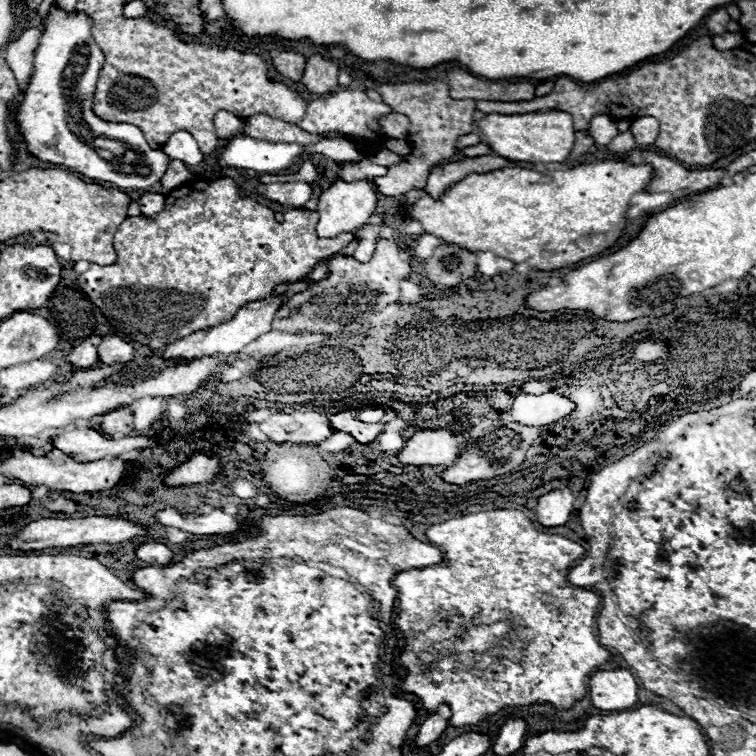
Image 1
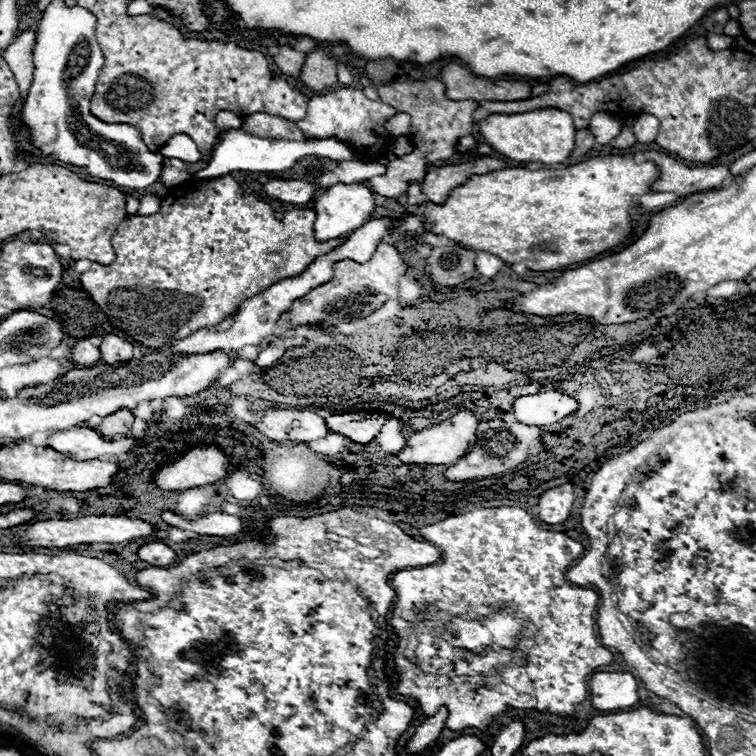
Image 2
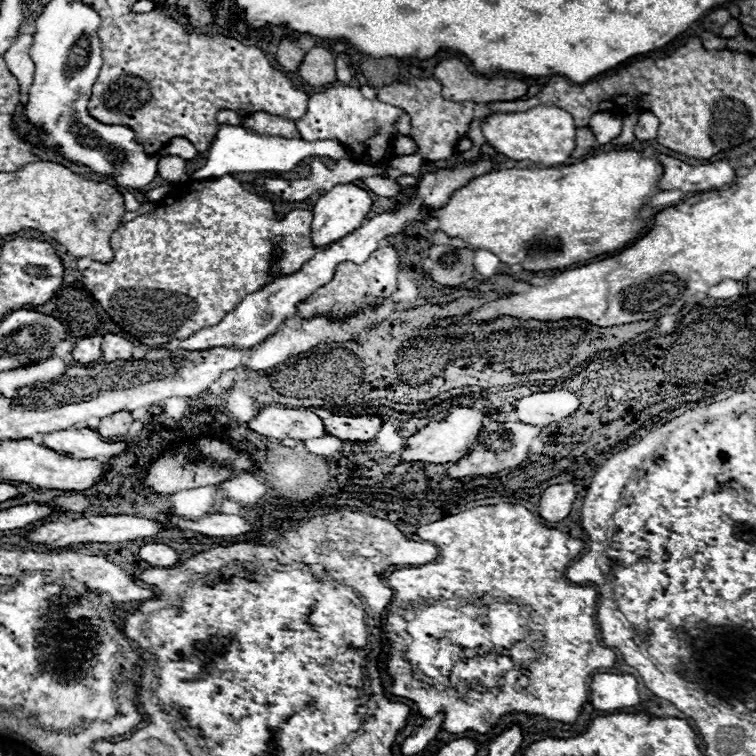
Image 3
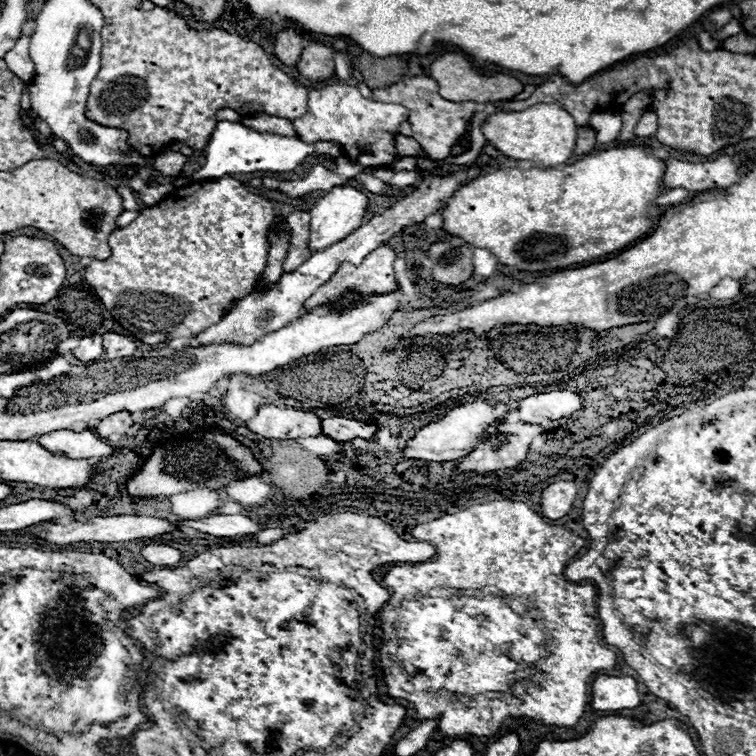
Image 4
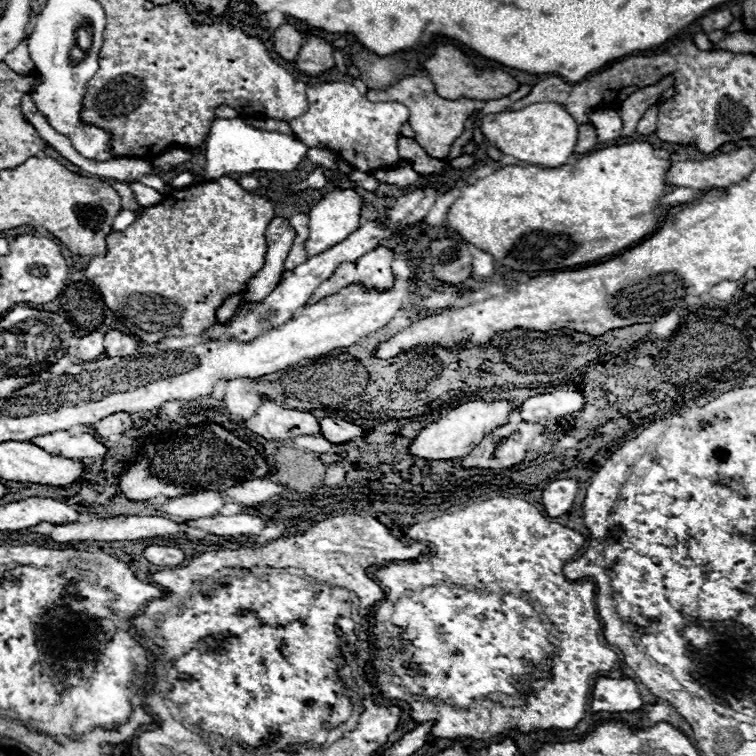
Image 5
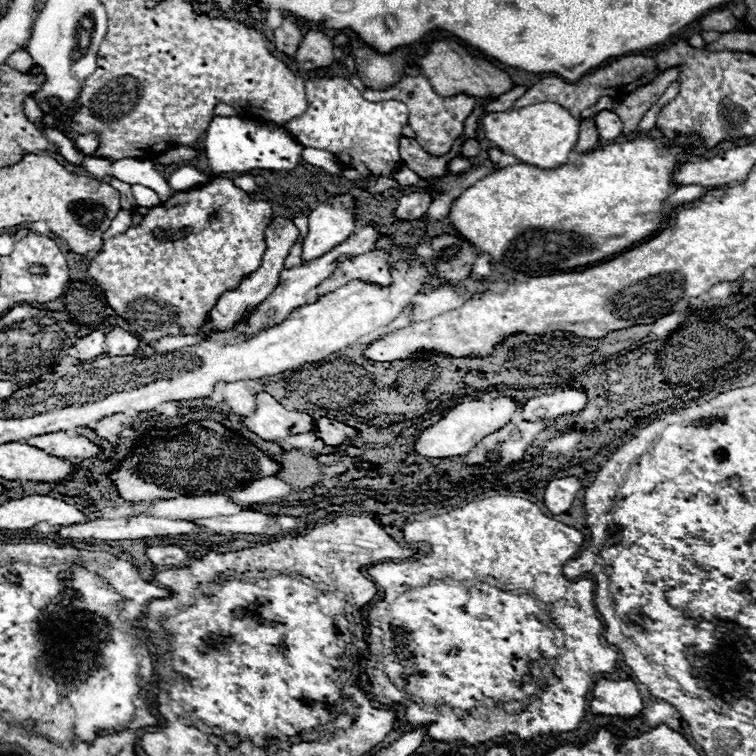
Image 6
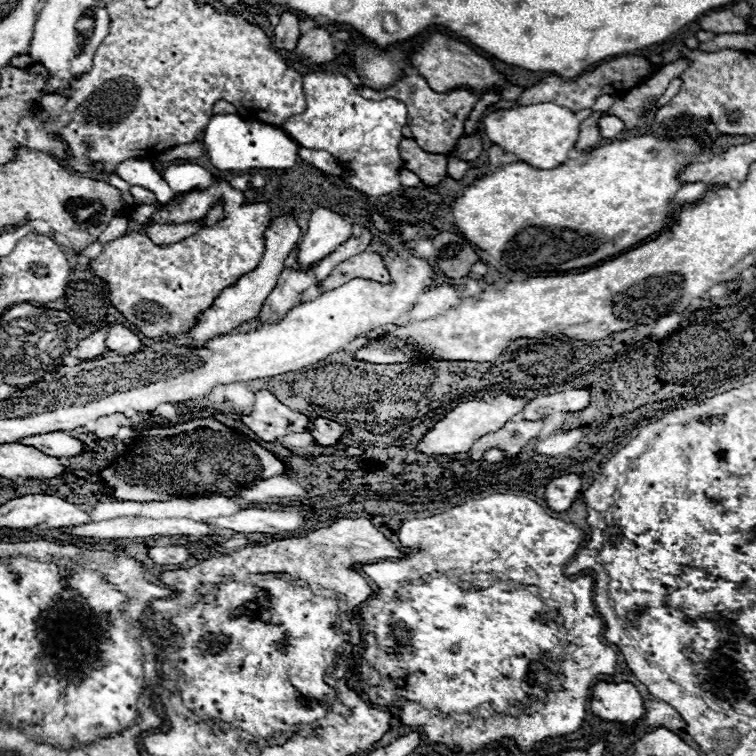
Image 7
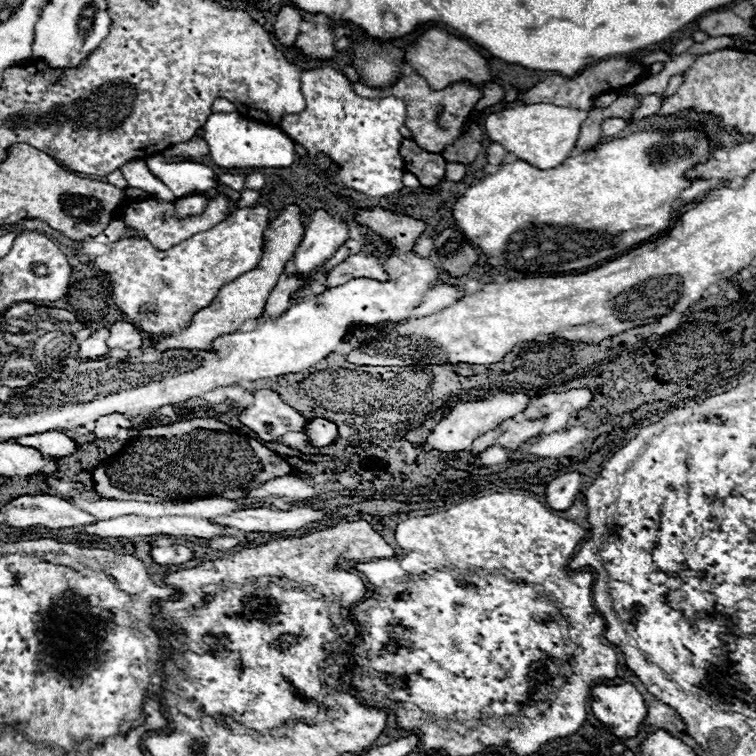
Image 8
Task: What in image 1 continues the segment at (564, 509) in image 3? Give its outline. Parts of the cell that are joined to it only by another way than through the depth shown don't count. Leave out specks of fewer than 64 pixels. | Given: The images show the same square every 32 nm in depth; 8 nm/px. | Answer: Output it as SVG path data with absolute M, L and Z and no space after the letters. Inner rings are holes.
M568 486L550 490L548 494L538 498L536 520L542 526L562 526L570 520L572 504L574 504L574 494Z

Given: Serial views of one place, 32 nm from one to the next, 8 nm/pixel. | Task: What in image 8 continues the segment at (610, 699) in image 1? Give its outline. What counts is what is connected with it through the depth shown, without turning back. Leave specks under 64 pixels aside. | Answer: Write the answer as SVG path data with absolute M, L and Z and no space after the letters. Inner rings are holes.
M632 684L594 686L590 706L594 716L620 740L636 736L646 718L644 698Z

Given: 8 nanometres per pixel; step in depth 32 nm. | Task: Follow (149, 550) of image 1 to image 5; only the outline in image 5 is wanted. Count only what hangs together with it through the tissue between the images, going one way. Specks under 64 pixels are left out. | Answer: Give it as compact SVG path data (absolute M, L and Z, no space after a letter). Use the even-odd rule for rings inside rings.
M148 546L144 556L158 566L180 566L186 560L186 554L176 546Z

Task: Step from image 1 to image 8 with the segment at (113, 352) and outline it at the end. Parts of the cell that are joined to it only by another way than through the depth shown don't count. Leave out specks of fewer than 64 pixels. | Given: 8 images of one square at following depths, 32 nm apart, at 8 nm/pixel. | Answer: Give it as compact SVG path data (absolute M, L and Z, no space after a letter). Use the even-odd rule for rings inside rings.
M114 322L108 338L108 346L122 346L126 350L136 350L142 346L142 334L130 322Z

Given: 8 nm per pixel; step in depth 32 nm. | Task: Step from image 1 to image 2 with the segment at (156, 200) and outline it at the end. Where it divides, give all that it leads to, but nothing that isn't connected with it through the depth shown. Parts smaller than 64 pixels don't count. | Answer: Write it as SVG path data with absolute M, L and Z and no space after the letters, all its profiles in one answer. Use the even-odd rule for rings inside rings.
M146 194L140 199L140 208L137 215L155 214L160 210L162 200L152 194Z

